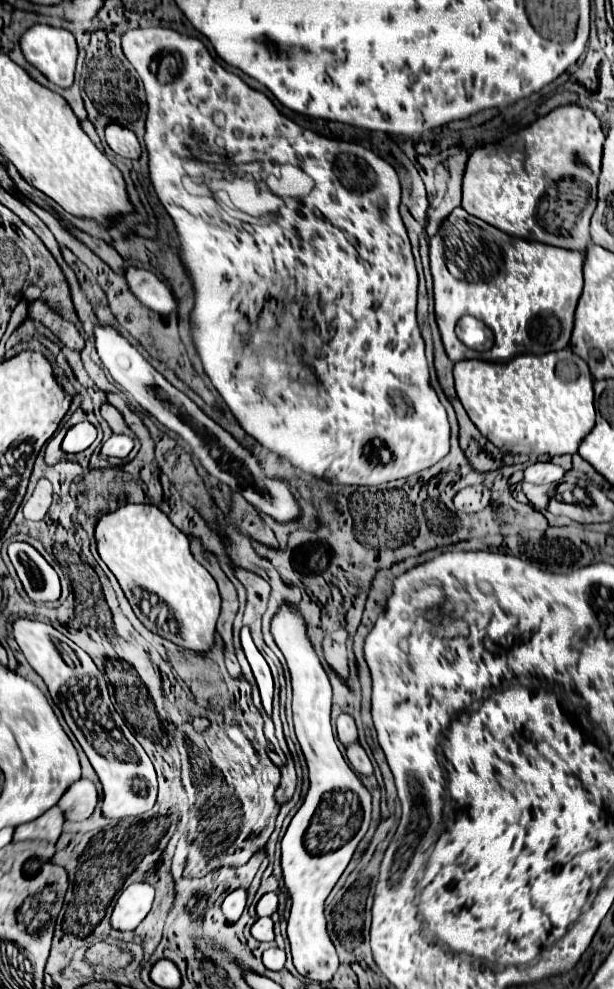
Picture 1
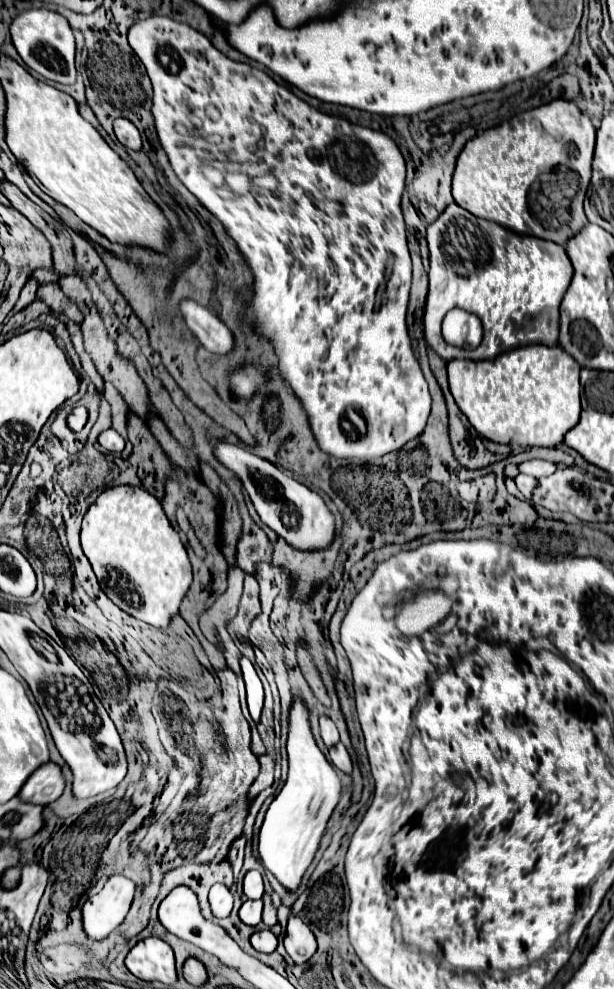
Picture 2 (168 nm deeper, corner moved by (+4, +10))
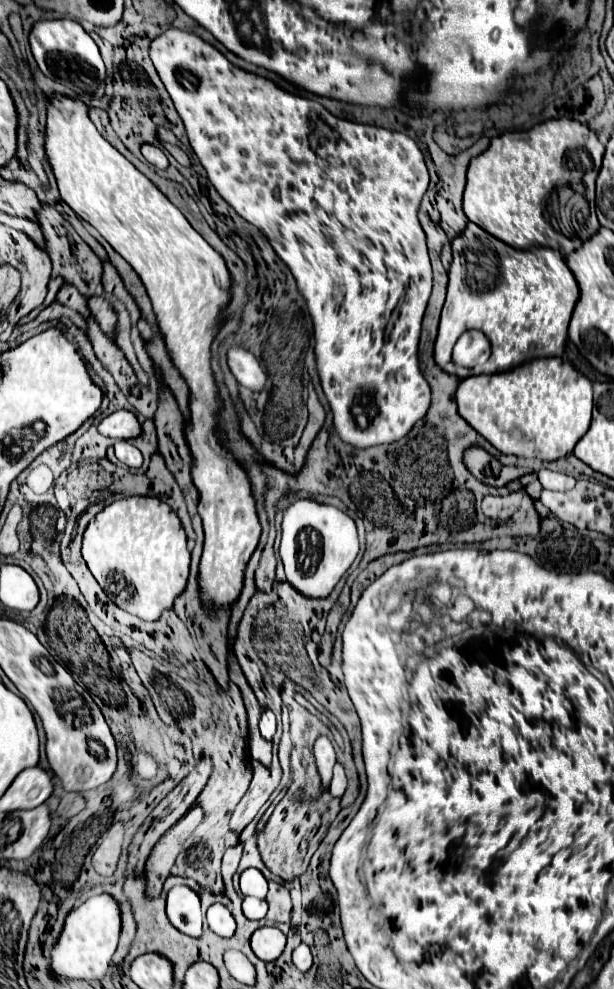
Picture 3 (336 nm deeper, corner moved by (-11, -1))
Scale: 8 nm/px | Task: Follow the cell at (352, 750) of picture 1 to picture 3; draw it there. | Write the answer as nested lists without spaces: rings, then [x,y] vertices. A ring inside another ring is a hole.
[[[337,762],[337,764],[335,764],[335,770],[333,770],[333,780],[331,780],[329,790],[331,790],[333,796],[341,798],[341,796],[345,794],[345,790],[347,790],[347,784],[349,784],[349,780],[347,780],[345,768],[343,768],[343,764]]]

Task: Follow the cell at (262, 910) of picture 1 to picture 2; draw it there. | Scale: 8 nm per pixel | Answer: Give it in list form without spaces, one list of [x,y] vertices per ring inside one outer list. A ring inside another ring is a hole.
[[[248,871],[248,873],[244,875],[242,889],[244,889],[244,895],[246,895],[248,899],[260,899],[260,897],[264,895],[262,873],[260,873],[260,871]]]

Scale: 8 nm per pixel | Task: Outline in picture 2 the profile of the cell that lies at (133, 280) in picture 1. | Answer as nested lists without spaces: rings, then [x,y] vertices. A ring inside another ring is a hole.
[[[182,301],[182,313],[186,319],[186,325],[198,335],[198,341],[216,355],[230,355],[234,351],[234,333],[206,307],[200,307],[196,301]]]

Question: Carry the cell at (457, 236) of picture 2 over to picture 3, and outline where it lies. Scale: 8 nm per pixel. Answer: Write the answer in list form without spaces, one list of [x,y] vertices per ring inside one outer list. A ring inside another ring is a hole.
[[[469,222],[469,224],[467,224],[467,228],[465,228],[465,230],[463,230],[463,232],[461,232],[461,234],[459,234],[459,236],[457,236],[457,238],[453,238],[453,242],[451,242],[451,248],[453,248],[453,262],[451,262],[451,268],[449,268],[449,288],[447,288],[447,300],[445,300],[445,306],[443,306],[443,312],[441,312],[441,324],[439,324],[439,336],[437,336],[437,342],[435,342],[435,362],[437,362],[437,364],[439,364],[439,366],[441,366],[441,368],[443,368],[443,370],[445,370],[445,372],[451,372],[451,374],[455,374],[455,376],[459,376],[459,378],[467,378],[467,376],[471,376],[471,374],[479,374],[479,372],[481,372],[481,374],[495,374],[495,372],[505,372],[505,370],[509,370],[509,368],[513,368],[513,366],[519,366],[519,364],[523,364],[523,362],[527,362],[527,360],[533,360],[533,358],[543,358],[543,356],[563,356],[563,354],[565,354],[565,342],[567,342],[567,326],[569,326],[569,320],[571,320],[571,314],[573,314],[573,308],[575,308],[575,304],[577,304],[577,298],[579,298],[579,284],[577,284],[577,280],[575,280],[575,276],[573,276],[573,272],[571,272],[571,270],[569,270],[569,266],[567,266],[567,262],[565,262],[565,258],[563,258],[563,254],[561,254],[561,252],[559,252],[559,250],[553,250],[553,248],[529,248],[529,250],[517,250],[517,248],[511,248],[511,246],[509,246],[509,244],[505,244],[505,242],[501,242],[501,240],[497,240],[497,238],[495,238],[495,236],[493,236],[493,234],[489,234],[489,232],[485,232],[485,230],[483,230],[483,228],[479,228],[479,226],[477,226],[477,224],[473,224],[473,222]],[[471,328],[475,328],[475,330],[481,330],[481,332],[485,332],[485,336],[487,336],[487,338],[489,338],[489,340],[491,340],[491,358],[489,358],[489,362],[485,362],[485,364],[483,364],[483,366],[481,366],[481,370],[479,370],[479,372],[477,372],[477,370],[475,370],[475,368],[461,368],[461,366],[457,366],[457,364],[453,364],[453,360],[451,360],[451,352],[453,352],[453,346],[455,346],[455,342],[457,342],[457,338],[459,338],[459,336],[461,336],[461,334],[463,334],[463,330],[471,330]]]

